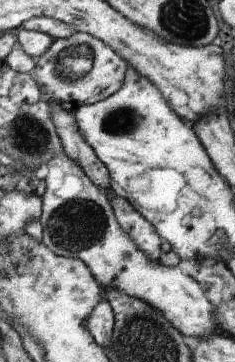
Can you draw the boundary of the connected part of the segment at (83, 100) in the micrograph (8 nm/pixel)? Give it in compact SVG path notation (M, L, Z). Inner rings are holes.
M21 27L16 32L18 45L36 60L32 72L40 93L59 101L68 111L75 112L79 107L98 103L119 91L124 83L127 63L111 48L93 35L73 32L69 38L53 40L49 35Z

